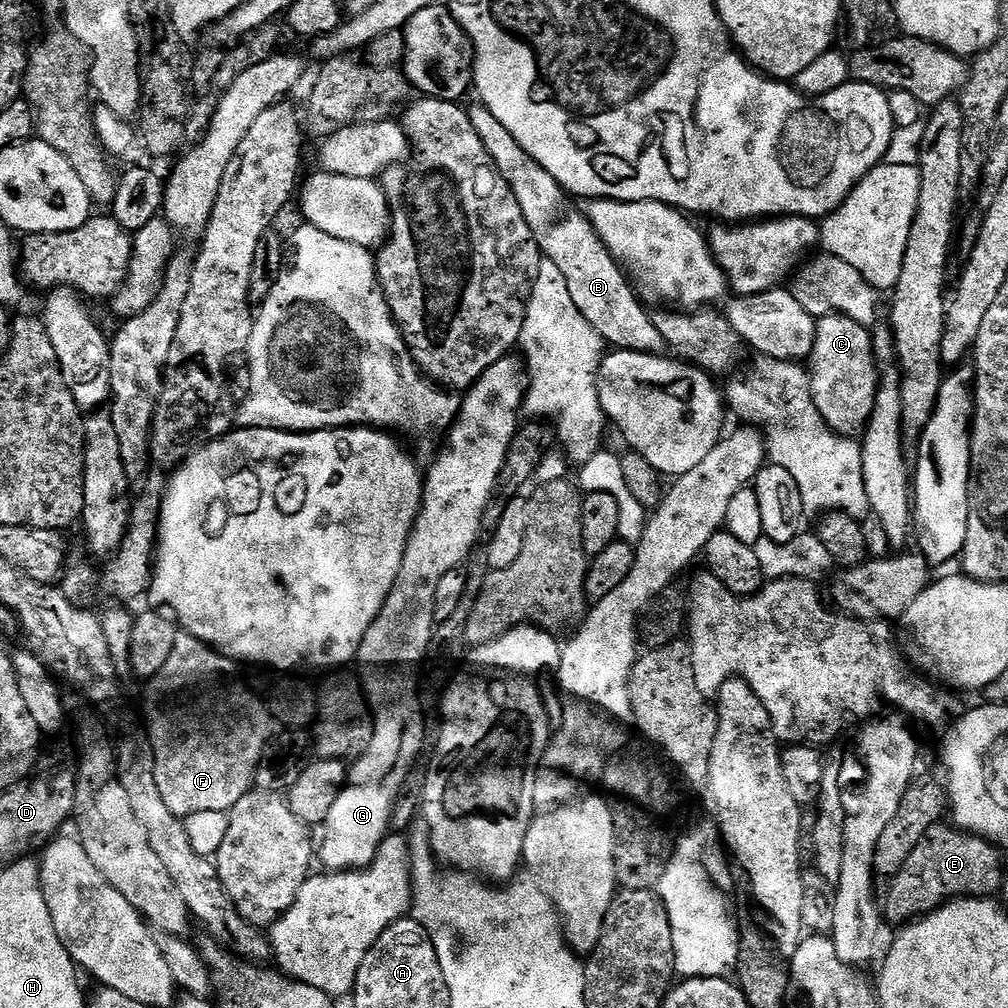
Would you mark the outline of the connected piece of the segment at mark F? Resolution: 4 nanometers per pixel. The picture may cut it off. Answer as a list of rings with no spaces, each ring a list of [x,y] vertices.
[[[180,634],[176,637],[176,645],[170,658],[166,664],[162,666],[162,670],[150,680],[148,688],[148,724],[146,723],[146,731],[150,741],[150,749],[152,748],[152,760],[156,765],[152,768],[151,783],[156,784],[158,794],[162,796],[162,802],[166,804],[166,810],[170,810],[170,814],[181,818],[190,814],[203,814],[206,810],[214,810],[215,812],[231,812],[234,805],[241,800],[247,792],[253,787],[254,777],[256,775],[256,767],[260,764],[261,757],[273,739],[274,721],[271,713],[263,703],[261,705],[255,700],[253,693],[249,691],[243,683],[240,684],[232,677],[231,668],[234,668],[233,661],[227,656],[220,655],[214,648],[208,647],[201,640],[195,640],[193,636]]]

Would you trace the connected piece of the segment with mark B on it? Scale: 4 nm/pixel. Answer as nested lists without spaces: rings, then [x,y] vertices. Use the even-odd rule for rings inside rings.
[[[469,107],[467,114],[478,138],[482,138],[482,146],[486,146],[486,154],[490,154],[498,174],[502,174],[518,206],[522,206],[526,226],[530,226],[543,259],[554,262],[562,278],[566,278],[568,293],[582,318],[586,318],[586,322],[590,322],[592,329],[603,338],[605,345],[613,349],[663,353],[666,345],[662,334],[658,334],[658,326],[654,326],[650,312],[643,308],[645,305],[637,289],[630,283],[625,269],[608,253],[607,246],[602,243],[587,217],[581,211],[572,213],[573,201],[569,193],[539,162],[530,158],[522,146],[518,146],[514,134],[510,134],[510,130],[506,130],[506,126],[502,126],[502,122],[498,122],[488,108],[475,107]]]

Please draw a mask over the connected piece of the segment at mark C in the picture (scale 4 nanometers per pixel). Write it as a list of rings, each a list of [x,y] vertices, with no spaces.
[[[845,316],[819,317],[806,367],[818,414],[822,414],[822,418],[839,436],[852,438],[863,433],[874,410],[878,383],[878,361],[872,351],[872,332],[865,325]]]

